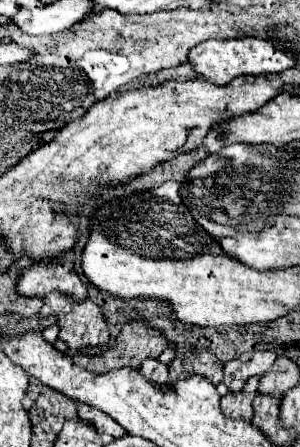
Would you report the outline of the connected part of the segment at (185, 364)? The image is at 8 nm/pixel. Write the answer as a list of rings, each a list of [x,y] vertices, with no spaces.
[[[193,348],[193,352],[177,354],[169,364],[169,384],[189,374],[201,374],[213,384],[219,384],[223,380],[223,364],[209,348]]]

